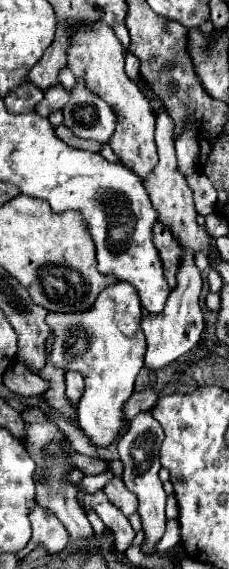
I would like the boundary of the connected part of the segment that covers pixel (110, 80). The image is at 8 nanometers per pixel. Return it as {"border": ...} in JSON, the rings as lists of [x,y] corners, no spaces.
{"border":[[[94,25],[90,29],[78,31],[74,43],[68,49],[68,69],[76,77],[82,77],[86,87],[114,109],[118,117],[118,129],[110,139],[110,147],[130,171],[146,181],[152,169],[158,165],[158,153],[154,149],[154,113],[138,83],[134,83],[124,71],[124,49],[114,31],[106,25]]]}

